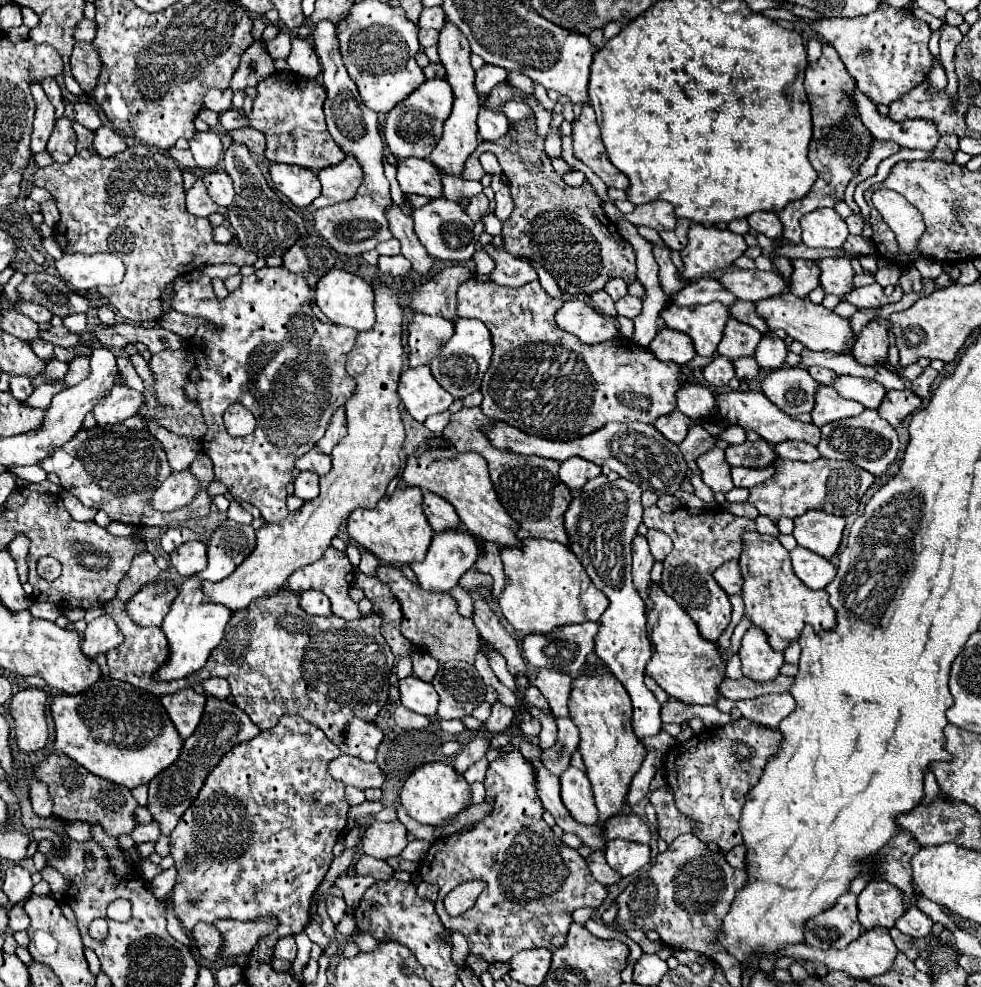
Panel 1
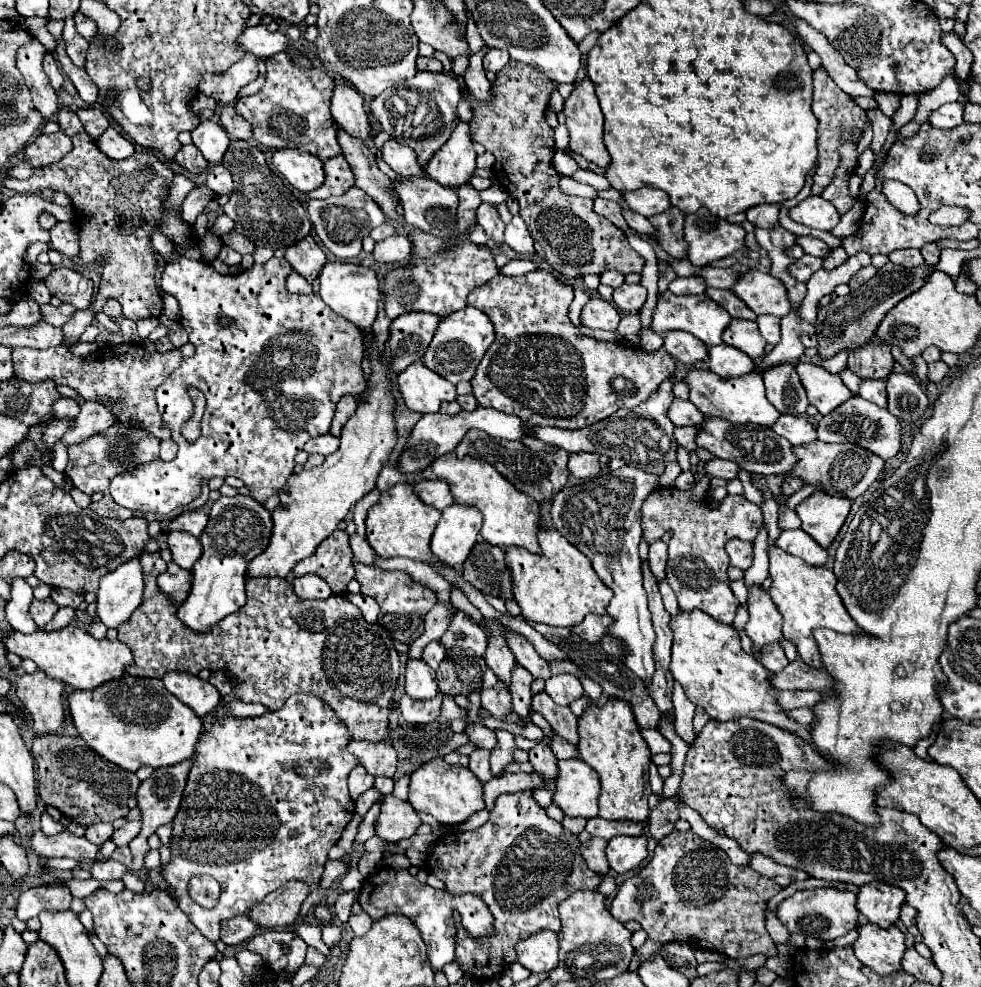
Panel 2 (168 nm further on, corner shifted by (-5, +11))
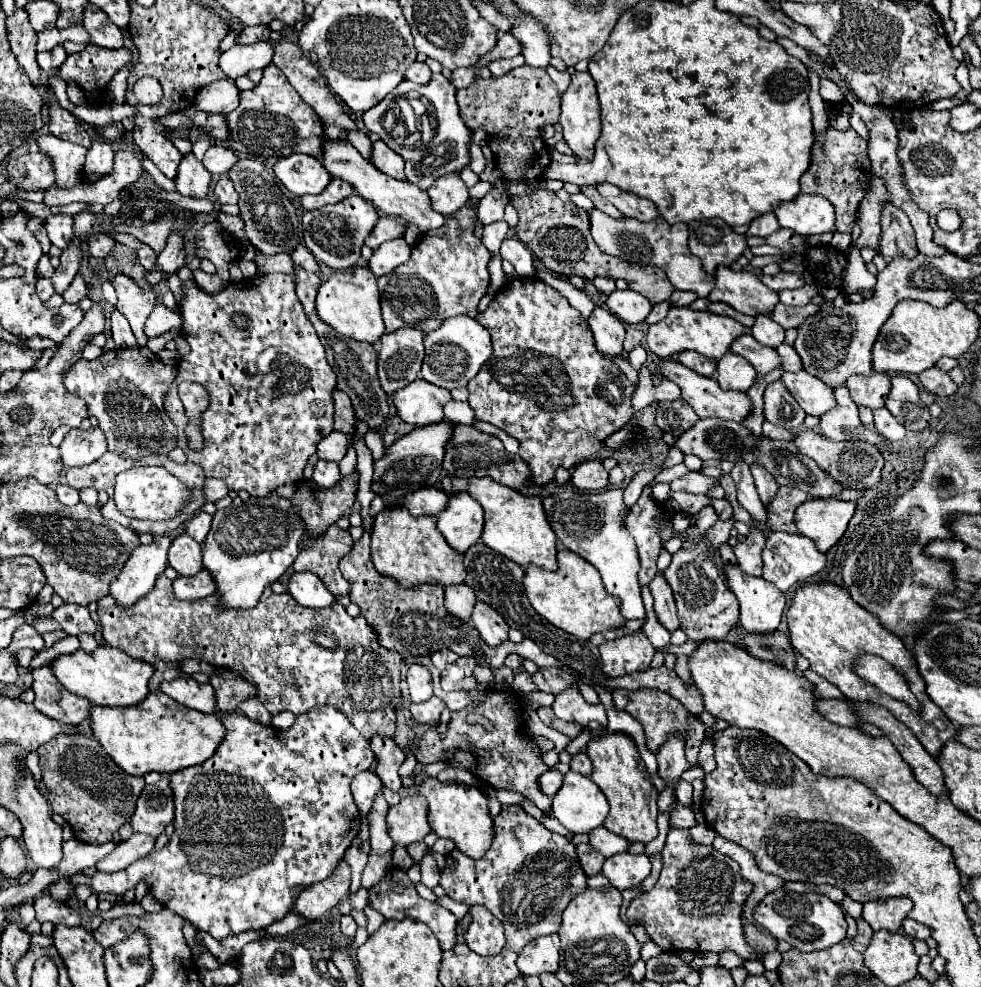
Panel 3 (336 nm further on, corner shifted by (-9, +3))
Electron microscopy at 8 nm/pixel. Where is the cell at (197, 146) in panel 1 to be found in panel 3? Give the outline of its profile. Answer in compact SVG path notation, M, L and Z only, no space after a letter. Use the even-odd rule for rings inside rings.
M214 142L214 144L206 150L202 164L204 164L204 168L206 168L210 174L224 174L224 172L230 170L230 166L232 166L236 160L238 160L238 156L236 156L234 150L226 148L226 146L220 144L220 142Z

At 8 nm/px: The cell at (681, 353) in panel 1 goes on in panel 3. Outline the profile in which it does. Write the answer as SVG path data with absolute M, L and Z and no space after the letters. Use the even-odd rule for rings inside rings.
M680 352L676 360L702 376L714 376L714 372L716 372L716 360L708 360L706 356L702 356L698 352Z

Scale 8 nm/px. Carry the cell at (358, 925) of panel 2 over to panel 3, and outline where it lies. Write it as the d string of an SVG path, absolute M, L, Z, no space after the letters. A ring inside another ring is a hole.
M366 908L364 914L366 914L366 918L368 918L368 926L366 926L366 930L368 930L368 934L372 934L372 932L384 922L384 916L382 916L380 912L372 910L372 908Z

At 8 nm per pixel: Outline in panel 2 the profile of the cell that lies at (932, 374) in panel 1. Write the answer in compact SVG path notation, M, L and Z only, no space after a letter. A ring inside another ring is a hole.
M942 360L928 364L928 380L930 382L940 382L946 374L948 374L948 366Z

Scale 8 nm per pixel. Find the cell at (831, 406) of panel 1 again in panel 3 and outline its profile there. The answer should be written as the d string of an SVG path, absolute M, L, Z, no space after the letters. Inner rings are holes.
M800 370L796 374L784 372L780 380L786 384L786 388L798 400L798 404L804 408L806 414L820 418L830 408L836 408L834 388L830 388L828 384L822 384L822 380L818 380L816 376L810 376L806 370Z

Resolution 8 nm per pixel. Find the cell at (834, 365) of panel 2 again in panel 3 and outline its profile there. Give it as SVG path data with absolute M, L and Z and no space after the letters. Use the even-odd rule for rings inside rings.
M846 386L834 390L838 406L830 412L826 412L820 418L820 432L834 442L844 442L844 440L864 440L868 444L880 446L884 442L884 436L870 430L860 422L858 408L850 400L850 392Z

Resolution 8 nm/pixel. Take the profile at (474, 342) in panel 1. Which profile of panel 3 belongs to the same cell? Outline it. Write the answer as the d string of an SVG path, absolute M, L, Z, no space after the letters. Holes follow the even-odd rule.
M456 316L444 320L438 330L426 334L424 346L426 346L426 356L422 364L422 378L446 390L466 386L478 374L482 364L492 356L490 332L486 332L486 328L482 328L482 324L478 324L470 316Z

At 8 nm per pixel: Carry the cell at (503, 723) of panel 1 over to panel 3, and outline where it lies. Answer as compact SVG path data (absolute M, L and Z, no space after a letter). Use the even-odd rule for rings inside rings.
M476 602L472 616L474 626L480 632L480 638L482 642L486 642L486 646L496 648L498 644L508 640L508 624L498 612L494 612L494 608L490 608L484 602Z

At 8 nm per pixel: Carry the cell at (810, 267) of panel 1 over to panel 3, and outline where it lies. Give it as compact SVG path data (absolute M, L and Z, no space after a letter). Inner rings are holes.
M780 272L780 274L776 274L776 276L766 276L766 274L762 274L760 280L762 280L768 288L772 288L772 290L776 290L776 292L780 292L780 290L784 290L784 288L794 290L794 288L802 288L802 286L804 286L804 278L802 278L800 274L792 274L792 272Z

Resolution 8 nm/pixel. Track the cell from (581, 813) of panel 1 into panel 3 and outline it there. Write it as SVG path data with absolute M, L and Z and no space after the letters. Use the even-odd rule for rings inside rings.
M572 770L564 776L564 784L558 790L558 794L552 798L552 816L566 826L572 834L578 832L590 832L598 826L602 826L604 818L608 816L608 800L602 794L602 790L598 788L598 784L594 784L590 778L582 776L582 774L574 774Z

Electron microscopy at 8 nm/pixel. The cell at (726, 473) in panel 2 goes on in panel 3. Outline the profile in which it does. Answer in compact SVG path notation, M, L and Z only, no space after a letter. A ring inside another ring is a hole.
M688 472L686 476L674 480L670 484L670 488L674 492L684 490L684 492L692 492L692 494L708 494L710 488L714 488L716 484L718 484L718 480L712 476L706 476L702 472Z

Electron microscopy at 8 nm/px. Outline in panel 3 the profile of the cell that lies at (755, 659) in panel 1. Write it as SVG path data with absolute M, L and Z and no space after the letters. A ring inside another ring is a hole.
M738 566L724 568L728 586L740 602L740 624L746 632L770 634L778 630L786 608L784 594L764 578L744 574Z

